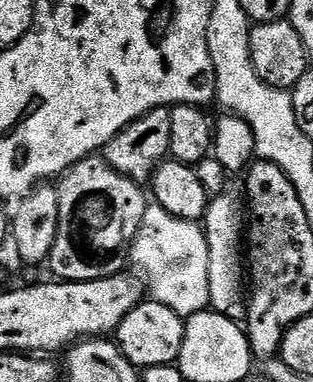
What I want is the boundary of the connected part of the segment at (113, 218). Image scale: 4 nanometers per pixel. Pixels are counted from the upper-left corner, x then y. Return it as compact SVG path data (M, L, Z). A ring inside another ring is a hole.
M95 155L73 165L57 182L56 188L60 199L60 227L48 262L48 268L55 273L51 274L60 281L95 281L123 272L128 265L126 248L140 231L148 206L148 197L146 199L142 194L143 186L120 175L108 164L105 156Z

